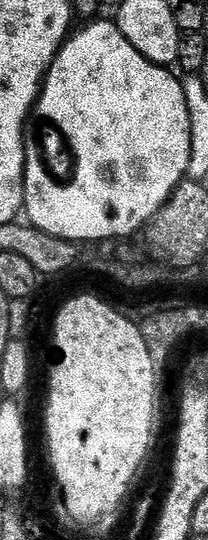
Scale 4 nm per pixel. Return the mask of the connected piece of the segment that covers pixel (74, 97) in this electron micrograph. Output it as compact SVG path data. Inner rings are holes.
M101 18L93 19L85 26L81 32L73 31L65 40L64 45L60 48L60 53L54 58L54 62L48 67L48 75L44 78L44 86L40 89L40 97L36 100L36 107L33 108L31 116L28 117L28 123L24 130L24 207L23 215L26 217L27 223L32 227L42 230L51 236L57 236L63 240L73 242L81 242L80 240L116 240L119 236L132 236L136 231L143 229L151 220L156 217L158 210L172 196L172 191L181 184L188 176L188 167L190 166L191 156L191 122L190 110L186 106L186 88L185 85L180 85L181 77L175 71L169 70L163 64L155 64L150 62L150 58L146 58L142 54L138 54L138 50L134 50L134 46L130 46L130 42L126 42L126 34L122 34L122 30L111 19L100 20Z

